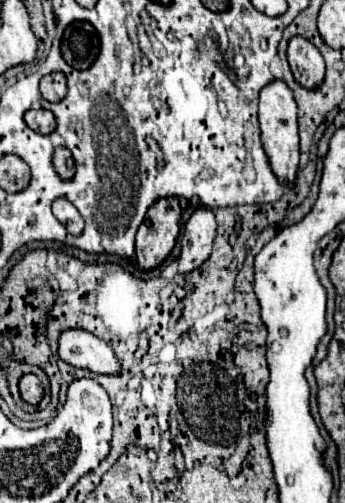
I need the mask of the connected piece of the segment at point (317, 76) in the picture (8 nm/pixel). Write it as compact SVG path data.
M293 36L287 46L287 60L299 84L305 88L315 88L323 82L325 62L321 52L303 36Z

